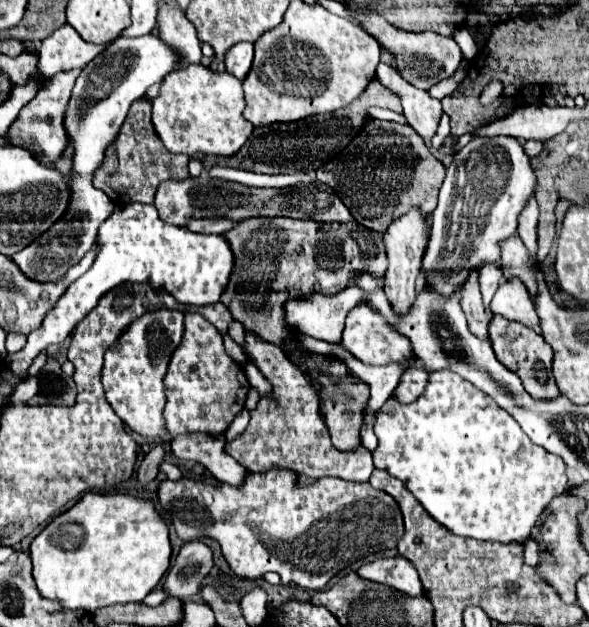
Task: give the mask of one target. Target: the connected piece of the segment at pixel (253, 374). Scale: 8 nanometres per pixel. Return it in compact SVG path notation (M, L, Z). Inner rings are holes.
M247 361L243 369L245 369L245 375L247 375L247 379L249 379L251 387L253 387L253 389L257 389L257 393L259 393L261 397L265 397L265 395L271 395L271 393L273 393L273 387L269 385L267 377L257 369L257 365L253 365L251 361Z

